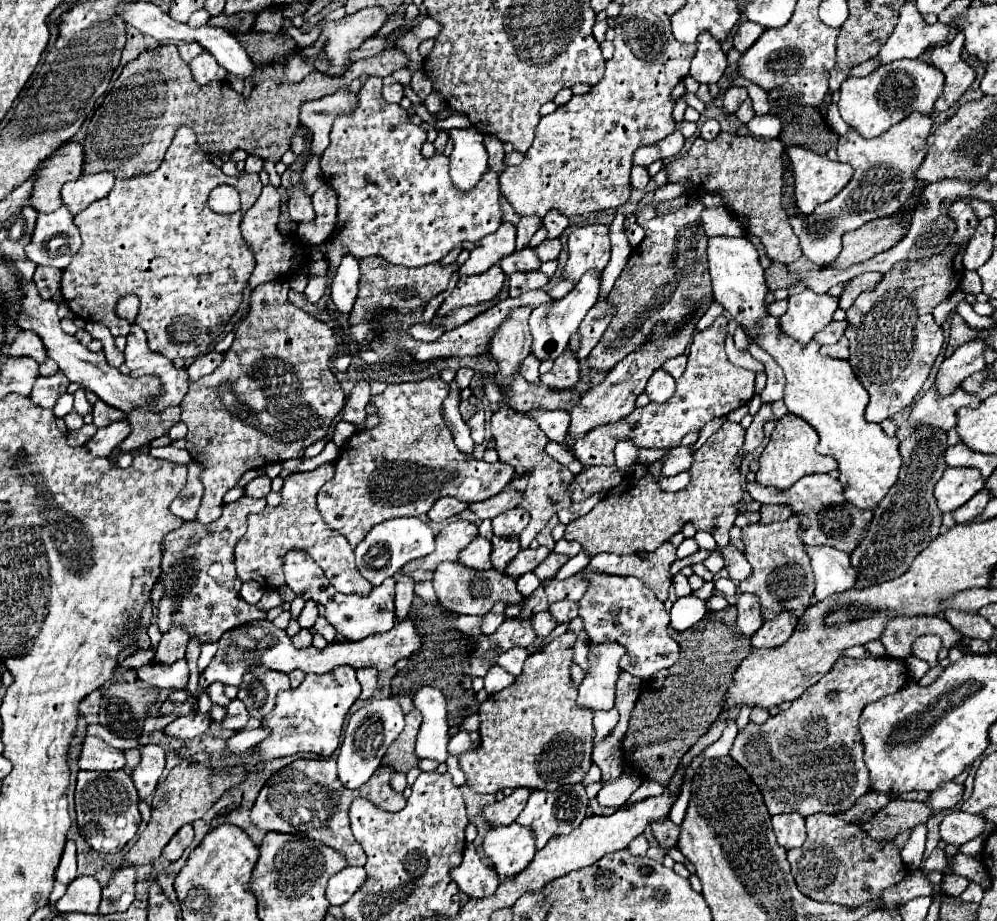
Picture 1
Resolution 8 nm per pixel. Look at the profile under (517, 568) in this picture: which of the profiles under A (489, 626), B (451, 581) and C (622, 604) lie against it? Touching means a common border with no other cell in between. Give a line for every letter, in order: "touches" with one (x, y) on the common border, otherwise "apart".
A: apart
B: touches (510, 575)
C: apart

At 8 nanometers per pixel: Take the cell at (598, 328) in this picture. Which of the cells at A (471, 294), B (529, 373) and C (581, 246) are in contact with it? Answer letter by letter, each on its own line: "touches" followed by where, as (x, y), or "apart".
A: apart
B: apart
C: apart

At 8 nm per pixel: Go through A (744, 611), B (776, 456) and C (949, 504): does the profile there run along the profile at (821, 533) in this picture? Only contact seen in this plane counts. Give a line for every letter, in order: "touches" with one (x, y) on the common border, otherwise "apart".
A: apart
B: touches (792, 484)
C: apart

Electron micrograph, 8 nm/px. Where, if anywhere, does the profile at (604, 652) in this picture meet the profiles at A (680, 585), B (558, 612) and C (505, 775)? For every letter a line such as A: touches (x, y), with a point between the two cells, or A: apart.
A: apart
B: apart
C: touches (580, 704)

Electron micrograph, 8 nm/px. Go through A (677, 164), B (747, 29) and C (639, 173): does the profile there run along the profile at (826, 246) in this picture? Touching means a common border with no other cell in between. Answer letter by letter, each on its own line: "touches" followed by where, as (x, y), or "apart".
A: touches (795, 235)
B: apart
C: apart

